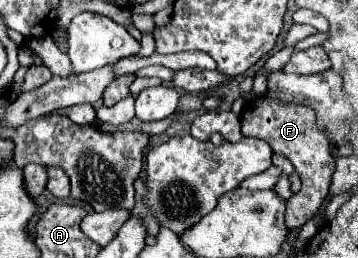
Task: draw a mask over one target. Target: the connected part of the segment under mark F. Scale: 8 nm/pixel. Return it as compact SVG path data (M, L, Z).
M262 95L256 101L246 103L240 115L240 123L242 123L242 133L246 137L258 137L266 141L274 153L286 155L292 161L296 173L300 175L302 189L298 195L292 195L290 201L286 203L286 227L300 229L300 225L304 225L320 209L322 201L328 195L330 179L336 169L334 157L330 153L332 143L324 133L320 133L314 127L316 125L314 111L304 105L280 105L276 101L270 101L266 95Z

